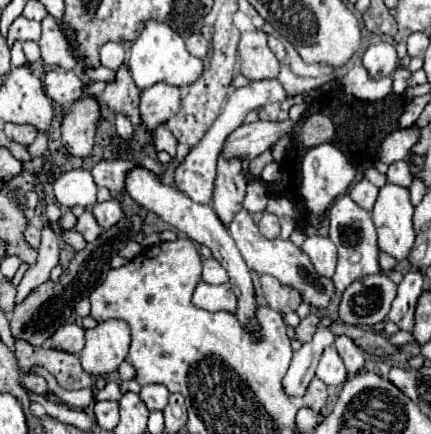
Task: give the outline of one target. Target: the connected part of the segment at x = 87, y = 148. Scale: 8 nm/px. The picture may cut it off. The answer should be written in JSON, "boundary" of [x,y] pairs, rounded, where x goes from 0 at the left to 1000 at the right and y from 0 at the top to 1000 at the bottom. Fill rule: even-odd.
{"boundary":[[[216,224],[179,228],[146,270],[146,334],[169,362],[206,362],[216,348],[220,293],[230,279],[230,242]]]}

